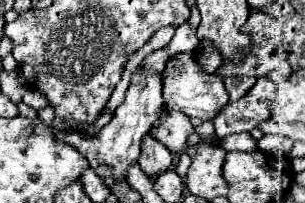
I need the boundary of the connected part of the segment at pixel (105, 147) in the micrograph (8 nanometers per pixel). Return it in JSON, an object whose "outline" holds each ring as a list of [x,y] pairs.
{"outline":[[[139,68],[133,72],[131,86],[127,90],[127,96],[123,104],[115,110],[113,120],[97,134],[97,138],[81,138],[81,134],[65,134],[65,130],[53,130],[53,136],[59,142],[65,142],[73,146],[77,152],[85,154],[89,168],[97,170],[97,166],[109,166],[115,182],[127,180],[127,170],[137,162],[139,158],[139,146],[143,136],[149,132],[149,128],[159,118],[159,106],[163,104],[161,98],[161,76],[153,72],[141,72]]]}

